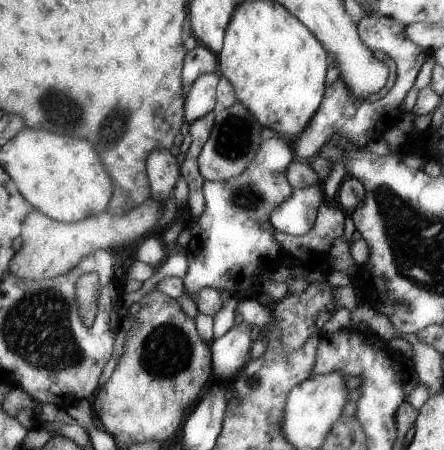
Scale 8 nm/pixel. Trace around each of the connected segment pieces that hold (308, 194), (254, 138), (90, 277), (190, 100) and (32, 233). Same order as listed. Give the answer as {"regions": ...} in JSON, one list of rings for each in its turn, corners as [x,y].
{"regions":[[[[321,186],[295,189],[293,196],[272,213],[271,226],[276,232],[302,236],[314,227],[324,200],[326,196]]],[[[239,102],[230,108],[216,113],[216,123],[213,125],[212,135],[201,152],[200,172],[205,180],[231,180],[239,176],[251,163],[260,150],[263,139],[260,136],[263,128],[254,120],[254,116]]],[[[95,273],[84,274],[76,280],[76,304],[81,322],[92,327],[98,312],[99,276]]],[[[216,72],[200,74],[190,90],[186,92],[186,123],[202,119],[208,112],[217,107],[217,87],[221,75]]],[[[159,195],[146,200],[139,208],[126,212],[126,216],[114,216],[106,210],[96,216],[68,224],[51,220],[33,210],[22,225],[23,242],[20,250],[13,255],[13,260],[10,260],[10,273],[18,276],[20,280],[34,281],[64,275],[92,252],[123,248],[125,244],[146,236],[156,224],[156,220],[161,220],[163,206],[162,197]]]]}

